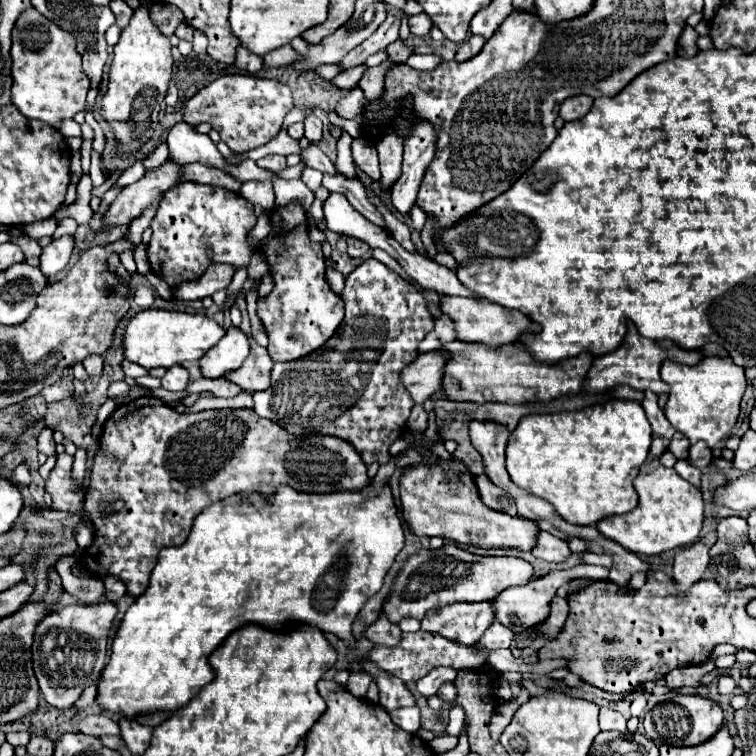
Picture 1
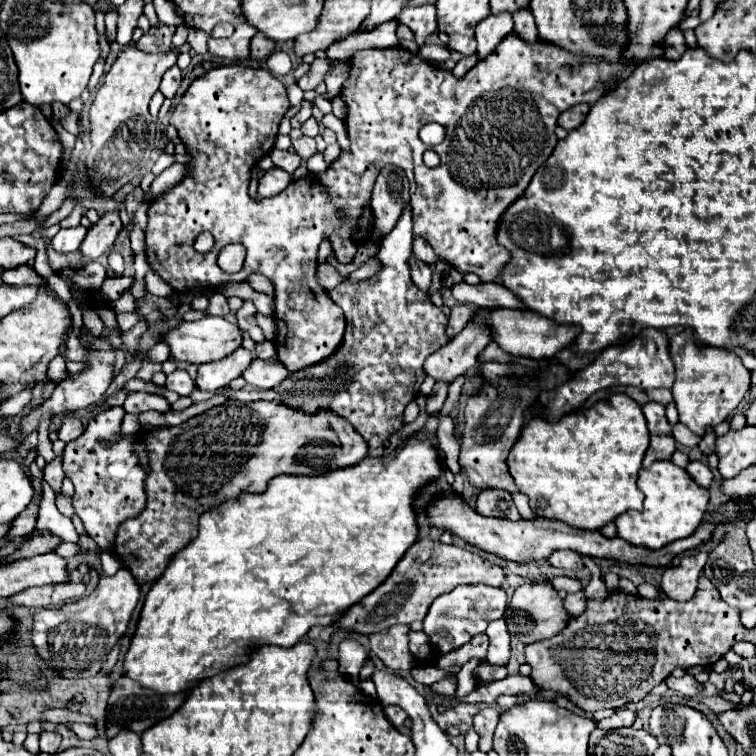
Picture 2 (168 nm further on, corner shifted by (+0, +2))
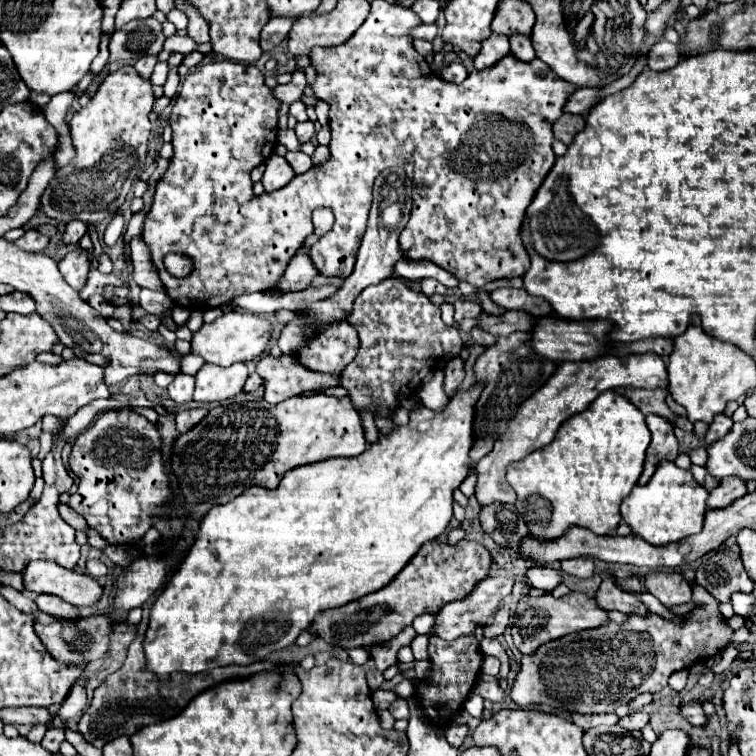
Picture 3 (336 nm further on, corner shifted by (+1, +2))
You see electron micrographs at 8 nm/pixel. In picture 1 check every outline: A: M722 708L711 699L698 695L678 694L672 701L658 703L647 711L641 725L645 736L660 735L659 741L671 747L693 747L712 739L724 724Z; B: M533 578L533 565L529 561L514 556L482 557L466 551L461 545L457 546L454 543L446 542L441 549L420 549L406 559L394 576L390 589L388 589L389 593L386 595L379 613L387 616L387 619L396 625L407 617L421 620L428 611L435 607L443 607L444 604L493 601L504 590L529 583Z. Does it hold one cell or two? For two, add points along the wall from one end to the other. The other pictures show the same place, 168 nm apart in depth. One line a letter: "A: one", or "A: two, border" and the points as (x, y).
A: one
B: one

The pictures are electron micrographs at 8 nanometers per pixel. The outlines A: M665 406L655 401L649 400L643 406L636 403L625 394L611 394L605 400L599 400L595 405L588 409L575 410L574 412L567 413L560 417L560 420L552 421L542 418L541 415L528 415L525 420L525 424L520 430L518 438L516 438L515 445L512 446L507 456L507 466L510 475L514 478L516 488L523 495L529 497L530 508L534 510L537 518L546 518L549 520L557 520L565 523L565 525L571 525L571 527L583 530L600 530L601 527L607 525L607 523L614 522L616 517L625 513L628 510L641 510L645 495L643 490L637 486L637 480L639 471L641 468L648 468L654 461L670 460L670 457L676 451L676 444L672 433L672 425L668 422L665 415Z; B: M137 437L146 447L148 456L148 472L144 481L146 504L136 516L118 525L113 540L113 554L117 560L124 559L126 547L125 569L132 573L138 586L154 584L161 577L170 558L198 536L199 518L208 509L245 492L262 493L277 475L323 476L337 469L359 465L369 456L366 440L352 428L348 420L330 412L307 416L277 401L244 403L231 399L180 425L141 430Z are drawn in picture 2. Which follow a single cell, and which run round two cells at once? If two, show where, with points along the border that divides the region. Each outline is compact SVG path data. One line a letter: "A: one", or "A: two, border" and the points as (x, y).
A: two, border (642, 406), (641, 411), (645, 417), (649, 433), (649, 443), (642, 457), (643, 467)
B: one

